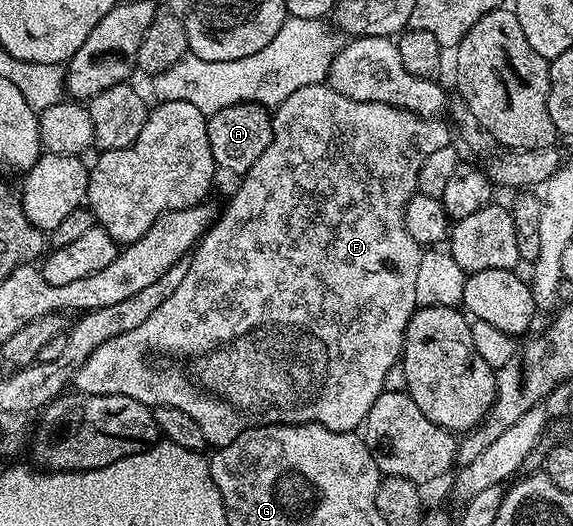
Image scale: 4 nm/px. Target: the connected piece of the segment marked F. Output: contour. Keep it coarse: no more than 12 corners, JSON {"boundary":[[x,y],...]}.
{"boundary":[[326,83],[72,385],[352,433],[442,119]]}

